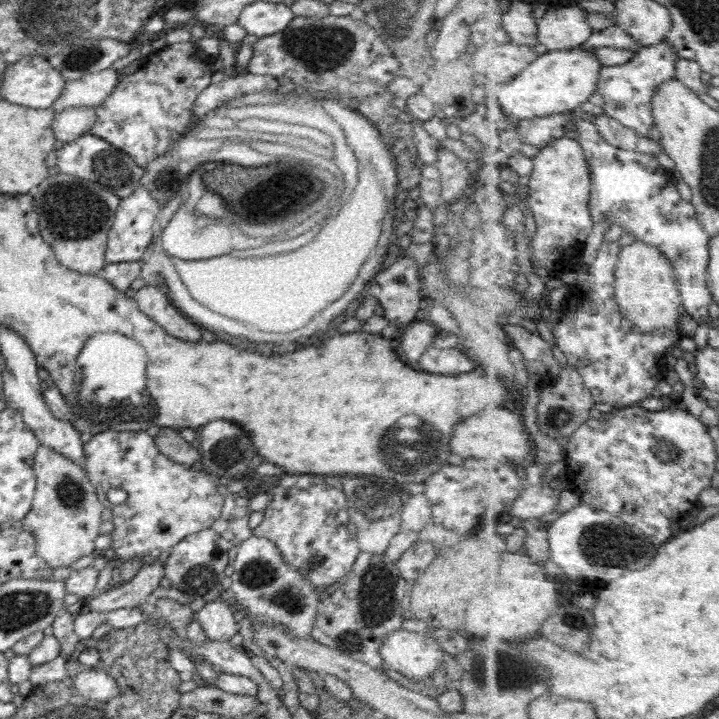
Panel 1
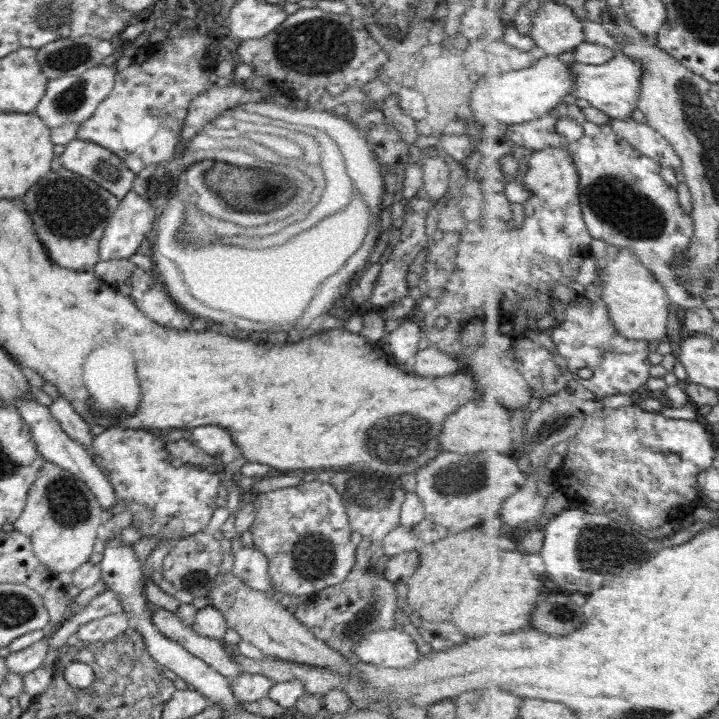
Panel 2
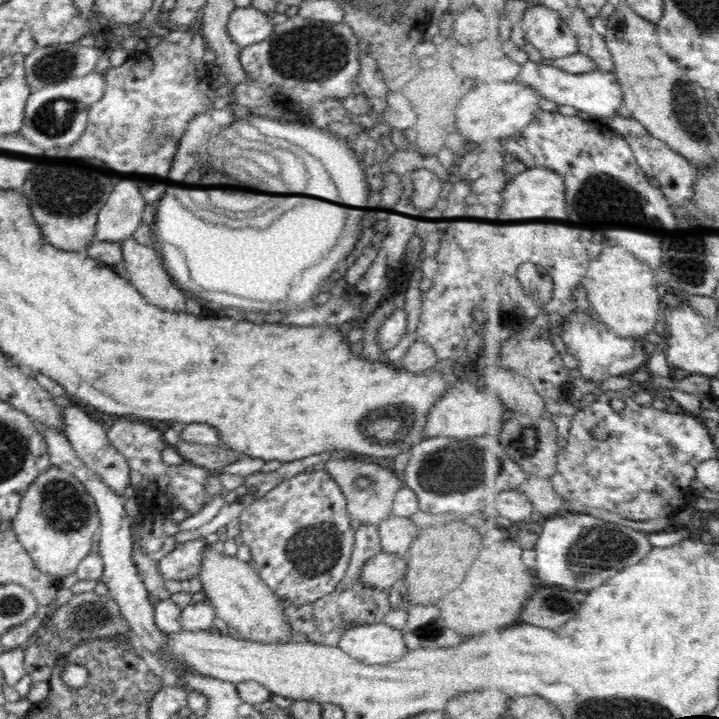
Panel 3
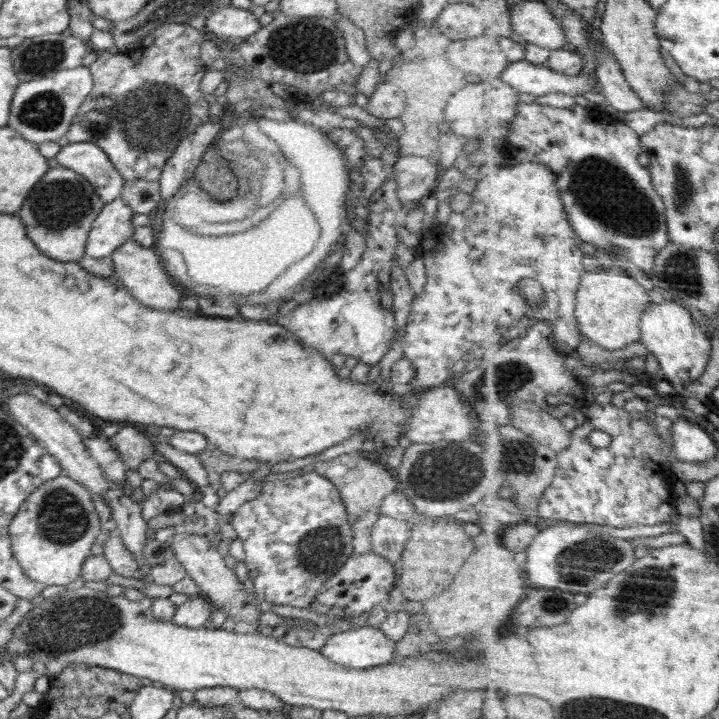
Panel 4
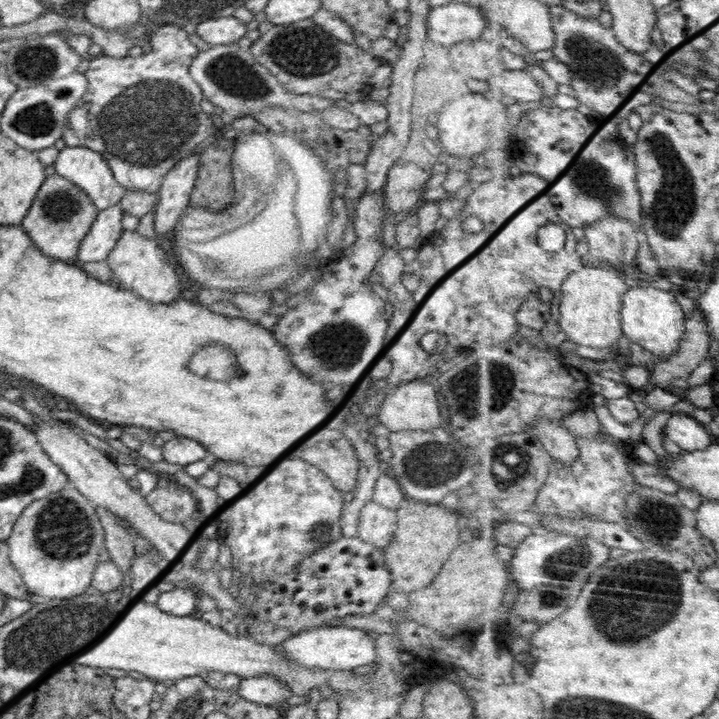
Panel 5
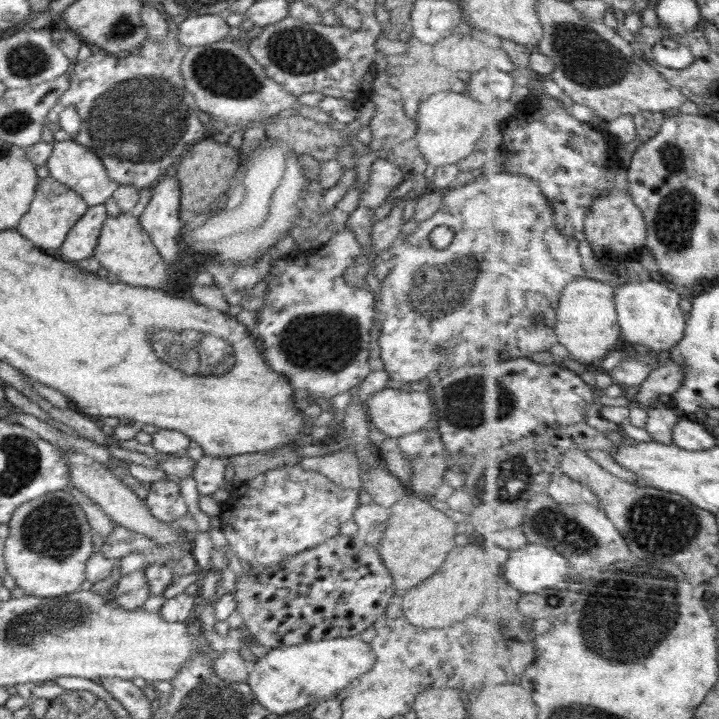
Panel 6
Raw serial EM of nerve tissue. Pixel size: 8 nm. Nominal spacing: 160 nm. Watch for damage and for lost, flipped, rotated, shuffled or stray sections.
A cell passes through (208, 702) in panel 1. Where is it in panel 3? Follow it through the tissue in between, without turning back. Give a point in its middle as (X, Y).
(168, 702)

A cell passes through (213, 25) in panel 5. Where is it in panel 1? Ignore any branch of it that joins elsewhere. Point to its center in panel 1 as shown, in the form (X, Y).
(263, 18)

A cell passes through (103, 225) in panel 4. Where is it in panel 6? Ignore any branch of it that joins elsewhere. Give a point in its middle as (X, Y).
(80, 243)

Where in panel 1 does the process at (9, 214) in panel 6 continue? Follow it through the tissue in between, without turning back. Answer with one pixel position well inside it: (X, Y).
(8, 144)

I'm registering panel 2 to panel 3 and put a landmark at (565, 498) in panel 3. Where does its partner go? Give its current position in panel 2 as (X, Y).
(565, 503)

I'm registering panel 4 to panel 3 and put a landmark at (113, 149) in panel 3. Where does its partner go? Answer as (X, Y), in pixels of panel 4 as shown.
(114, 135)

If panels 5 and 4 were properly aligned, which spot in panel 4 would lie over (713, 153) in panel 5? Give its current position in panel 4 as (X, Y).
(718, 158)

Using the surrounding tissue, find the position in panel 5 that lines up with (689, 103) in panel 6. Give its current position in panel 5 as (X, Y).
(683, 96)

